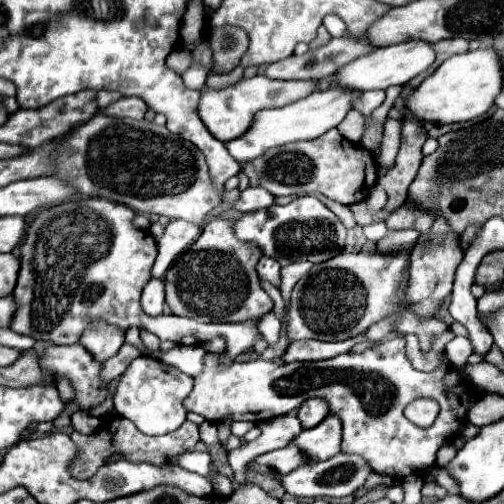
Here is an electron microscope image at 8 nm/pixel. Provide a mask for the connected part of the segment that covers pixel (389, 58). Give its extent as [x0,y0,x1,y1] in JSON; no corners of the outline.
[336,41,434,91]

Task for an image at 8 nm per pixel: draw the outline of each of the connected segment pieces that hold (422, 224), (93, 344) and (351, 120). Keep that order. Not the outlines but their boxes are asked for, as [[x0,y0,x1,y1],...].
[[386,205,434,235],[80,323,124,361],[338,111,364,141]]

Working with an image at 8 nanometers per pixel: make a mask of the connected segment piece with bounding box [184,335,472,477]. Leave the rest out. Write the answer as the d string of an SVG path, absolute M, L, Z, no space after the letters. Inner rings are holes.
M402 335L390 337L382 347L370 347L358 355L344 353L314 363L278 365L256 359L246 363L234 361L230 367L222 369L218 367L216 353L208 353L204 363L202 375L194 379L194 391L184 401L188 411L200 413L212 423L226 417L232 421L260 423L294 411L306 399L328 399L330 413L338 415L342 421L342 451L362 455L376 473L396 471L400 477L418 473L436 463L438 447L446 439L456 437L460 425L466 423L466 411L472 403L468 383L462 383L462 399L454 389L442 385L442 377L448 373L450 363L442 363L434 373L416 371L406 357ZM420 397L438 401L440 413L430 429L420 429L412 423L412 431L406 431L404 407Z

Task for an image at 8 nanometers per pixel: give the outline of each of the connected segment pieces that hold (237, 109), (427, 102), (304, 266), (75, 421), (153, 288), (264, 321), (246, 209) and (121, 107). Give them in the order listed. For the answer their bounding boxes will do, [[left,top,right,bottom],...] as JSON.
[[198,75,316,141],[404,47,502,123],[280,263,312,303],[72,411,100,435],[142,279,164,317],[258,311,280,343],[234,187,274,213],[102,97,148,119]]

